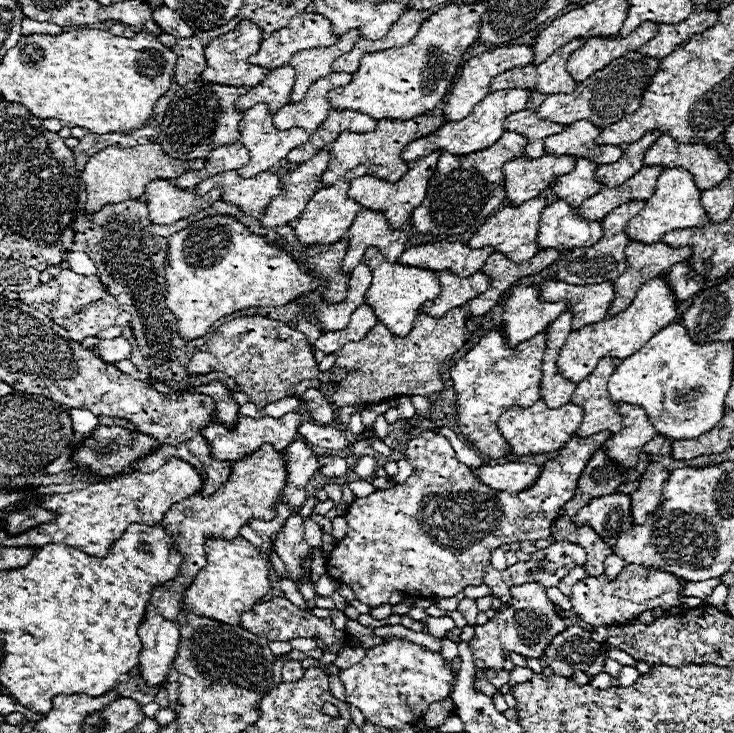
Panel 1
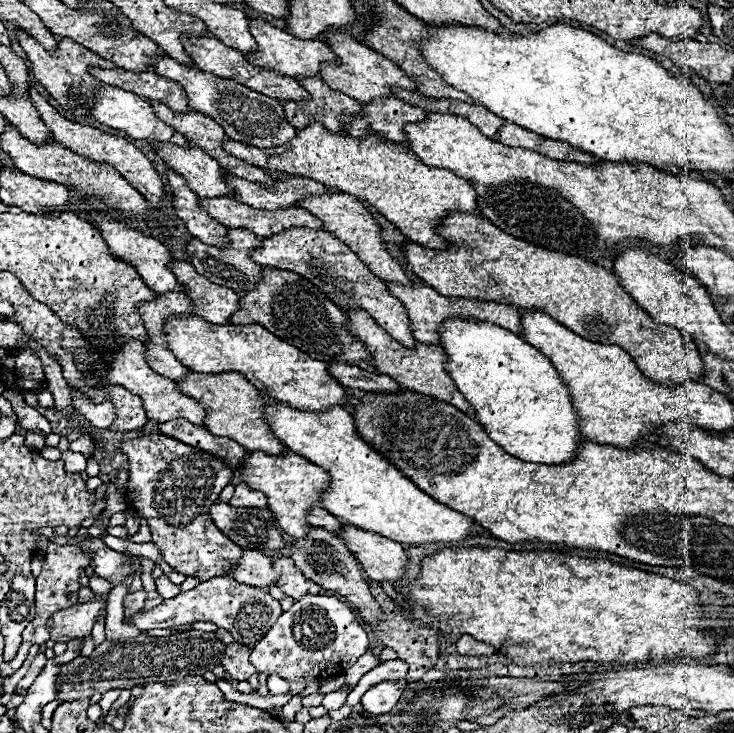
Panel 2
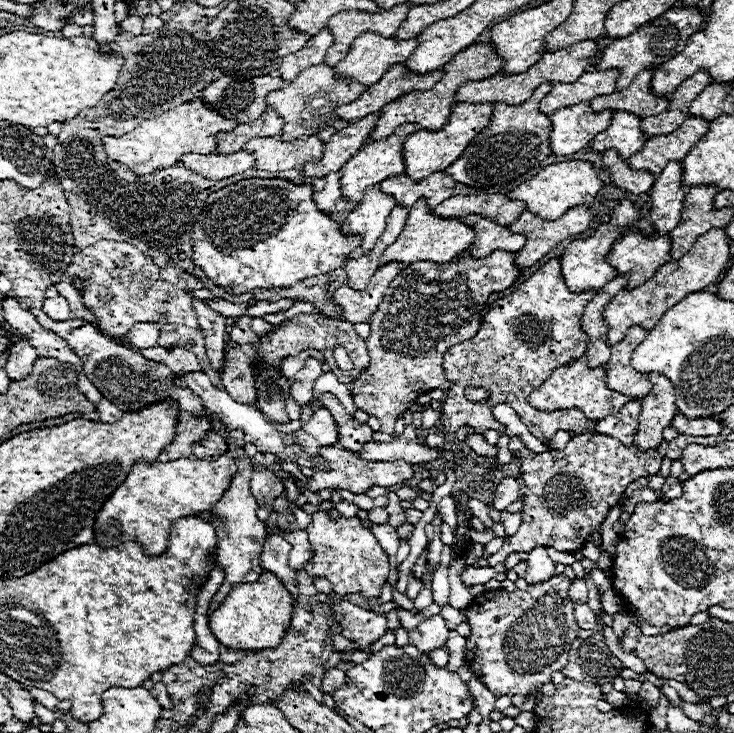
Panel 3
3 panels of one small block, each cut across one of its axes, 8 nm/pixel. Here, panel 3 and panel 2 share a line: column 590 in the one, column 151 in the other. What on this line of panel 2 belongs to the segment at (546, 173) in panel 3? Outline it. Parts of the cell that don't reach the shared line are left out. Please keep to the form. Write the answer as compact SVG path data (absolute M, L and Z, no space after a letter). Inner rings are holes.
M30 88L30 92L28 92L28 96L30 96L32 104L36 106L42 122L52 130L54 138L56 138L62 146L68 146L68 148L74 150L76 154L82 154L82 156L86 156L86 158L90 158L90 160L100 160L100 162L106 162L106 164L114 166L148 202L152 202L152 204L160 202L160 198L162 198L162 194L164 194L162 180L160 180L158 172L154 170L152 162L150 162L134 144L130 144L130 142L124 140L124 138L118 138L118 136L106 134L106 132L102 132L102 130L96 130L96 128L92 128L92 126L84 126L84 124L66 120L64 116L60 116L60 112L58 112L56 108L52 108L52 106L50 106L36 90L32 90L32 88Z

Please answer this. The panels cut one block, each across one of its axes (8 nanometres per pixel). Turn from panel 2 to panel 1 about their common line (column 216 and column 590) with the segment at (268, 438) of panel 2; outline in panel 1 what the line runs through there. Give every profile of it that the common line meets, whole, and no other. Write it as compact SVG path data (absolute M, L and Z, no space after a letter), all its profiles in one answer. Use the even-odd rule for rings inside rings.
M602 358L592 374L588 374L582 382L576 384L572 394L572 402L584 408L584 420L576 430L576 436L588 438L592 434L610 430L618 432L622 428L620 414L614 402L608 398L608 378L614 374L614 360Z

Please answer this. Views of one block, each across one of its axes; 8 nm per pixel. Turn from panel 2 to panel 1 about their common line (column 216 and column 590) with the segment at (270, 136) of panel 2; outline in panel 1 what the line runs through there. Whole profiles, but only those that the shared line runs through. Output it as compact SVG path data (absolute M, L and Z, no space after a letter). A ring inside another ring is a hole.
M628 52L626 56L610 62L604 70L580 82L572 94L546 96L542 106L536 108L536 116L550 122L564 124L564 126L580 122L580 120L588 120L598 128L606 128L638 110L644 90L648 88L648 82L658 72L658 68L660 68L660 60L642 56L640 52Z

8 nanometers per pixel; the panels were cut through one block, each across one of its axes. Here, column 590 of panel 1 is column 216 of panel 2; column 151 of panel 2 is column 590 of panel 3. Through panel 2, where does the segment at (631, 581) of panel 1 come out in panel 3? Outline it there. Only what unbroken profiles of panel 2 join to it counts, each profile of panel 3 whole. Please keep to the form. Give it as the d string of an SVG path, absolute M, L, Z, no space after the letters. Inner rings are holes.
M576 604L574 612L576 612L576 624L580 628L584 628L584 630L594 630L596 628L596 616L588 608L588 604Z

